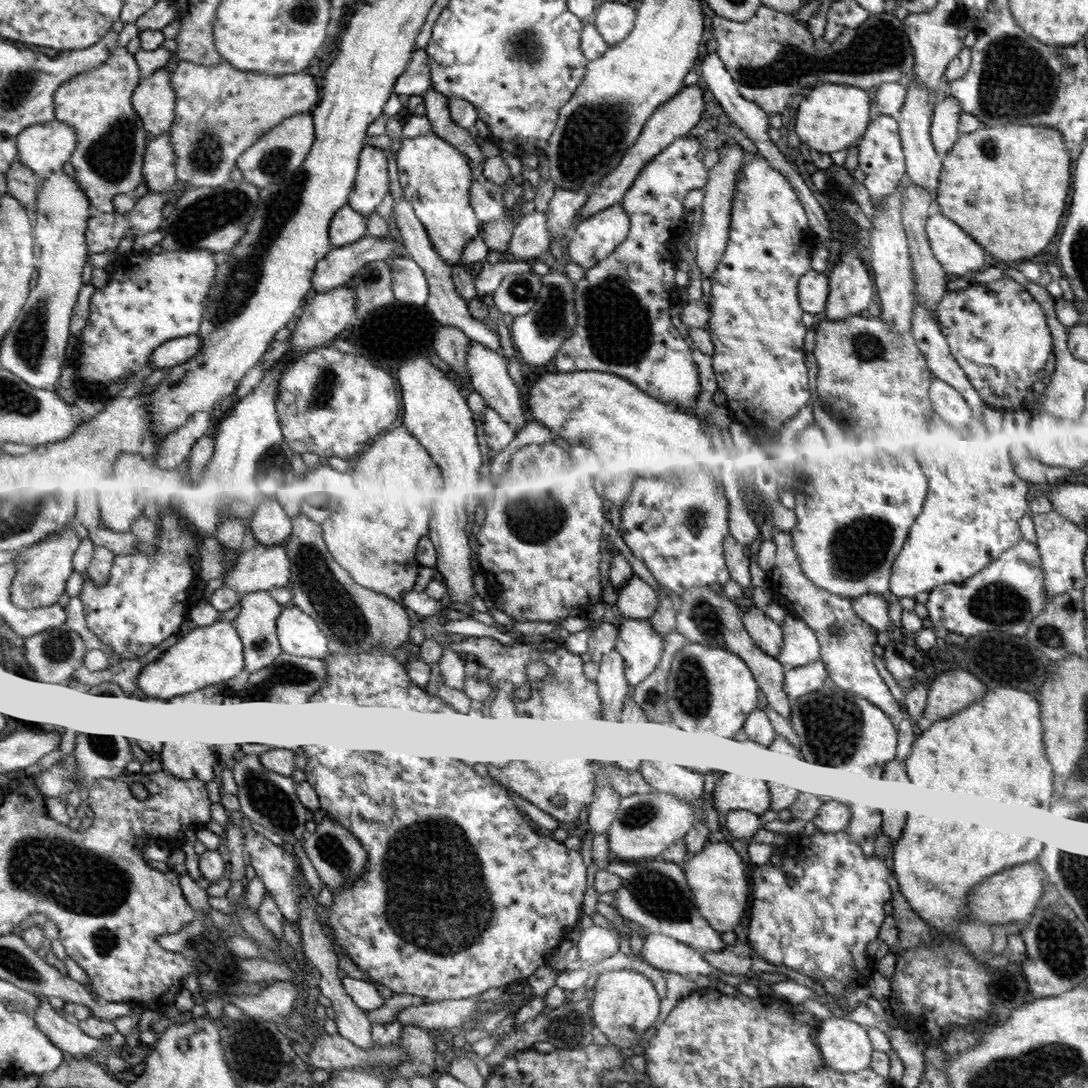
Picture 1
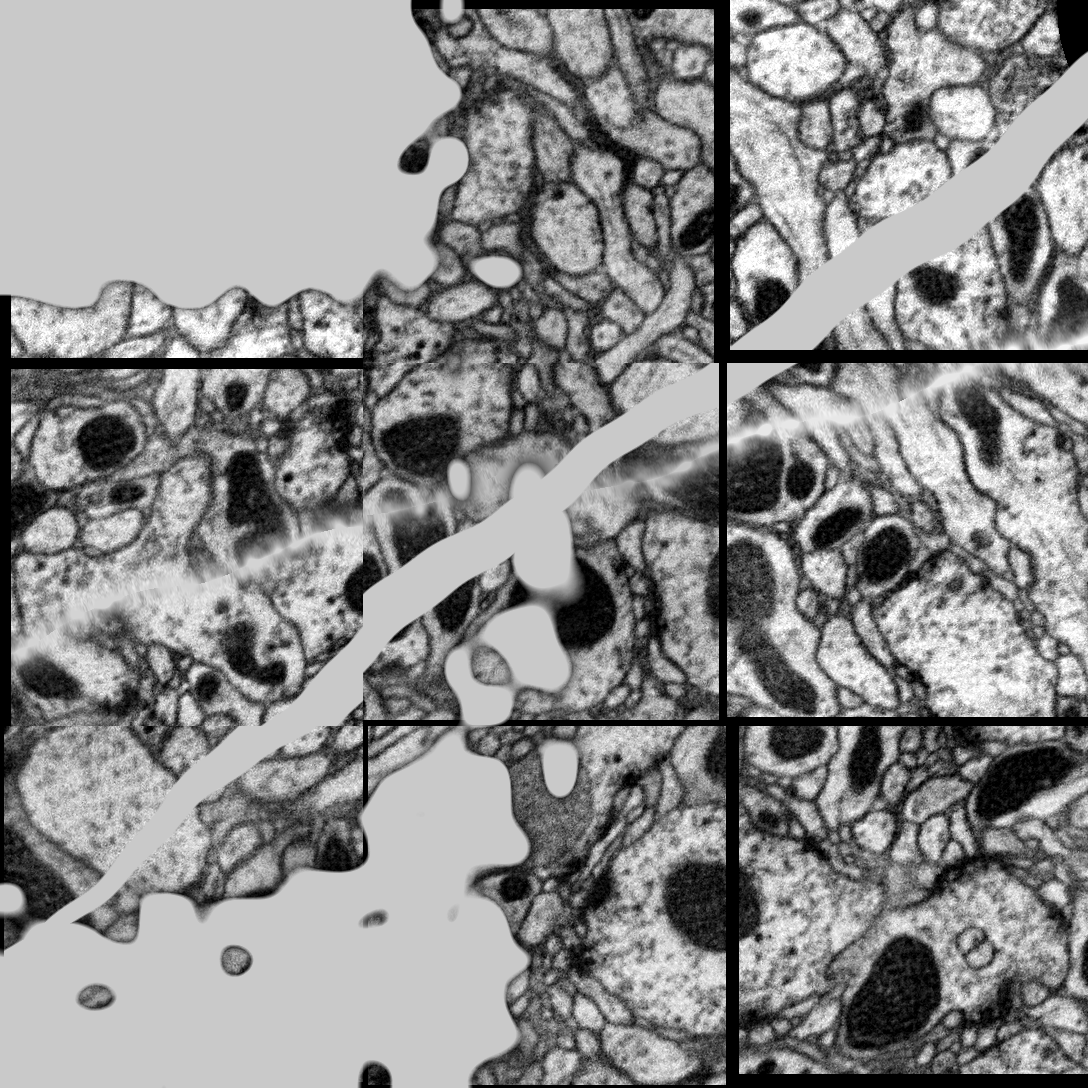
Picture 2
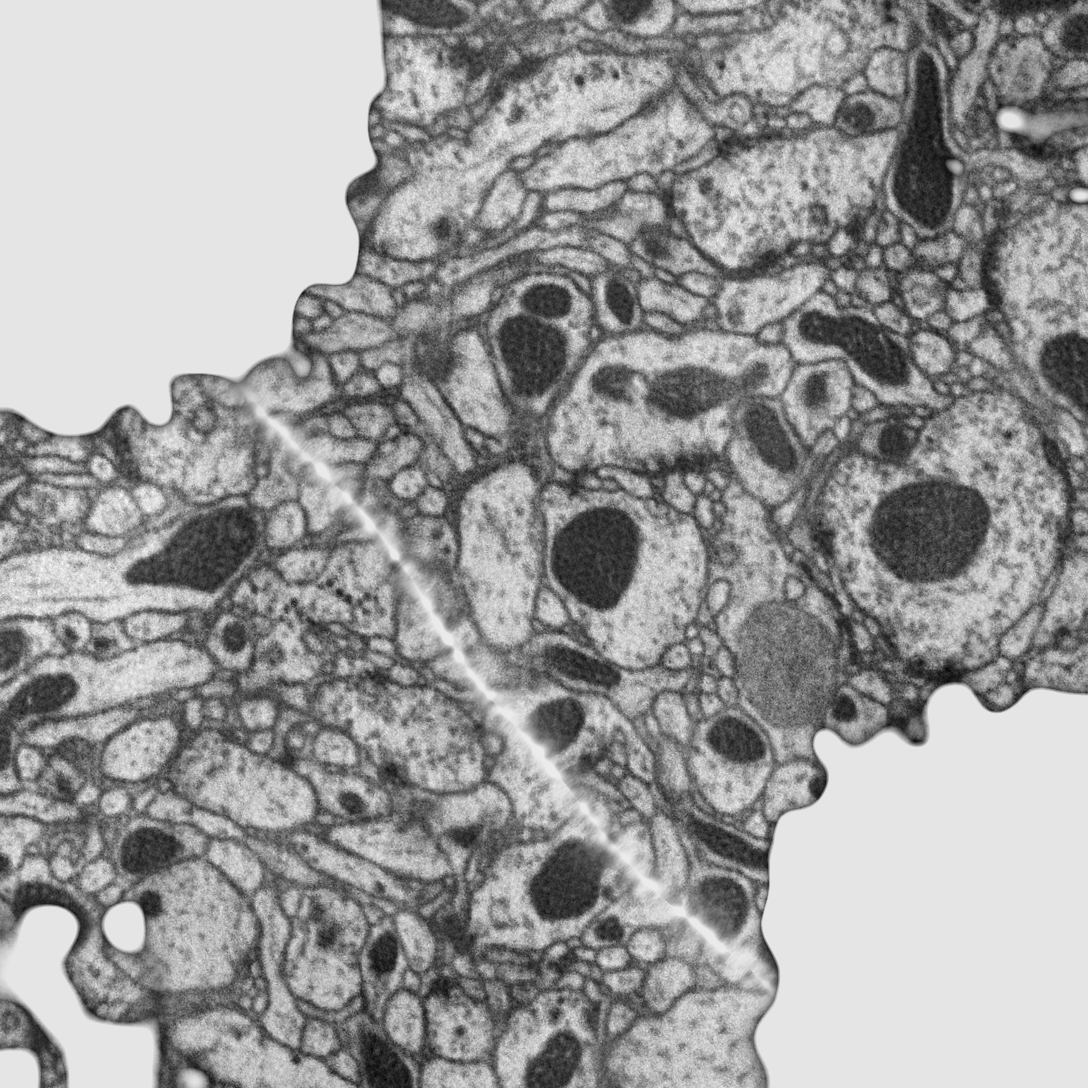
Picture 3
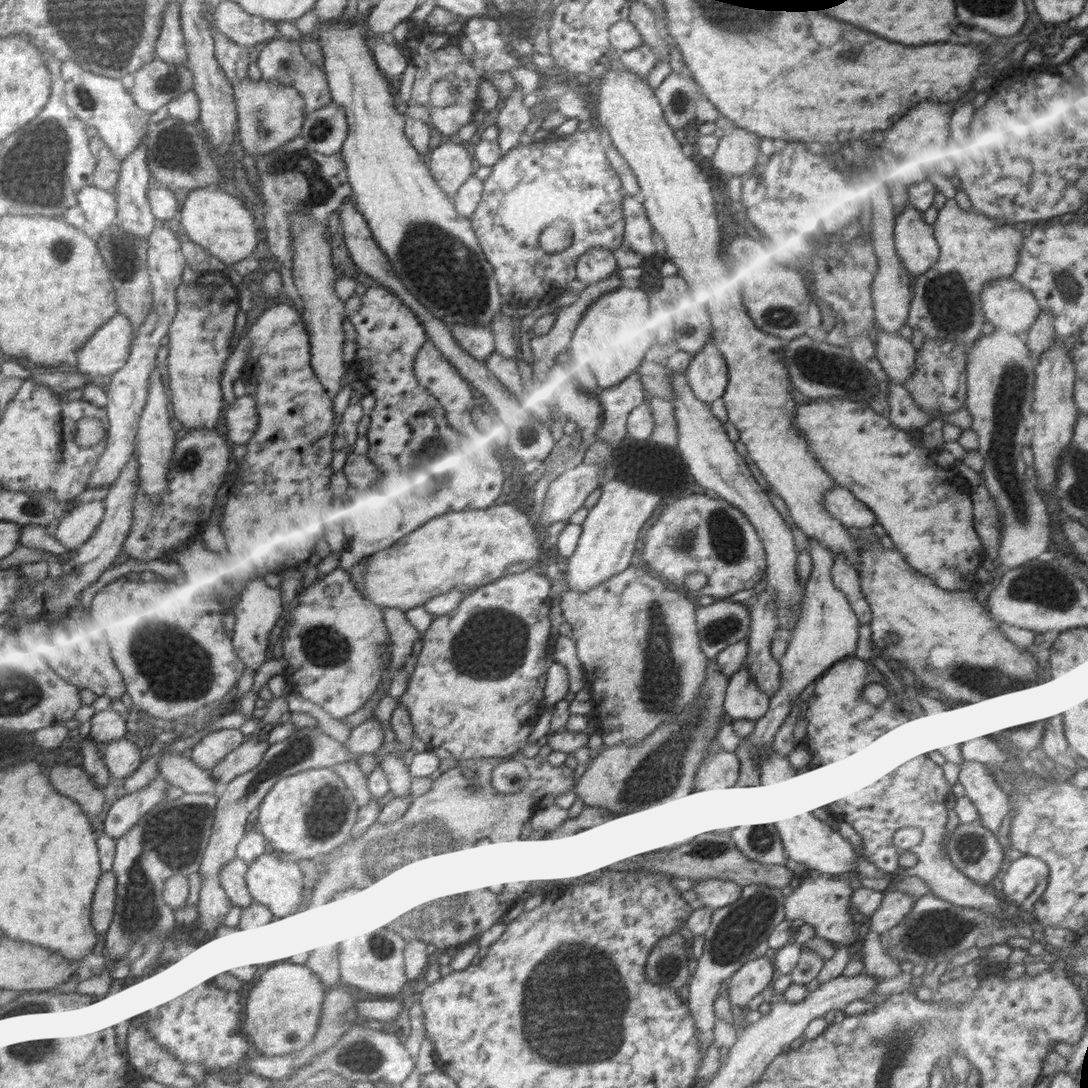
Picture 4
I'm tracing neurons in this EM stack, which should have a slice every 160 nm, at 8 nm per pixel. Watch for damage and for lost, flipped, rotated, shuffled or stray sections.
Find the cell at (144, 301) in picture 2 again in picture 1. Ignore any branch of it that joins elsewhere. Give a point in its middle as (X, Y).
(957, 254)

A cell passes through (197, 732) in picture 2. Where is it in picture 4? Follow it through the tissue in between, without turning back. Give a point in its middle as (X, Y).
(74, 782)

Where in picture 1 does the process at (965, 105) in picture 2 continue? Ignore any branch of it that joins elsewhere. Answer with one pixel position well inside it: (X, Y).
(44, 147)

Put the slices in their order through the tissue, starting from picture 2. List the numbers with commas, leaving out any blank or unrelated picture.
2, 3, 4, 1

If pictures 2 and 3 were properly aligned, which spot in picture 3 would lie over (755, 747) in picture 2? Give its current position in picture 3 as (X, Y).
(807, 434)

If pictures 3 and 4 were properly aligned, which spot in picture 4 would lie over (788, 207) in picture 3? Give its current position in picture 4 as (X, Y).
(878, 810)

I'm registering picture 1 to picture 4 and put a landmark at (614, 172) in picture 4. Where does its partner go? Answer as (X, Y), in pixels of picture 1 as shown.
(445, 9)

